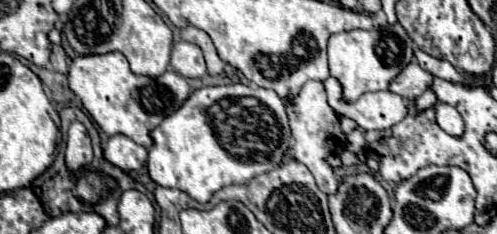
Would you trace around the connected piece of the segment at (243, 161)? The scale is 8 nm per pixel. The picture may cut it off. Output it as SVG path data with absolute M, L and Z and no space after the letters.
M245 84L229 86L209 86L195 90L183 108L167 116L159 128L151 132L153 146L149 148L149 176L167 188L179 188L189 194L193 200L205 204L215 192L233 184L249 184L255 176L265 174L283 162L287 144L283 142L285 134L291 134L289 120L283 100L265 88L249 88Z

